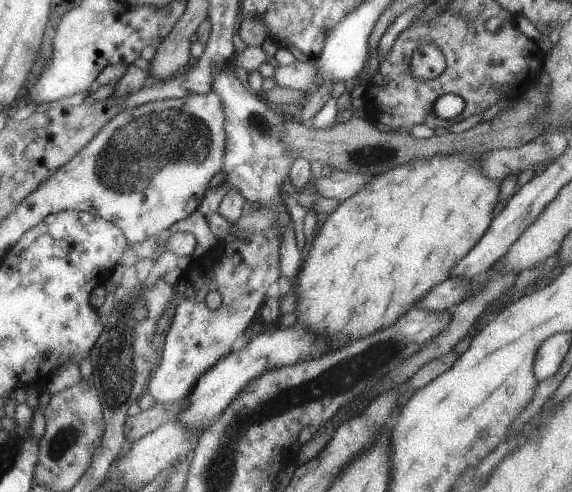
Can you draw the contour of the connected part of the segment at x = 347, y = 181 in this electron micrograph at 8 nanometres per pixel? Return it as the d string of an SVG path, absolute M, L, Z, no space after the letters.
M335 170L328 177L319 177L315 182L318 195L337 199L339 202L355 194L360 187L366 185L374 176L363 173L352 173Z

